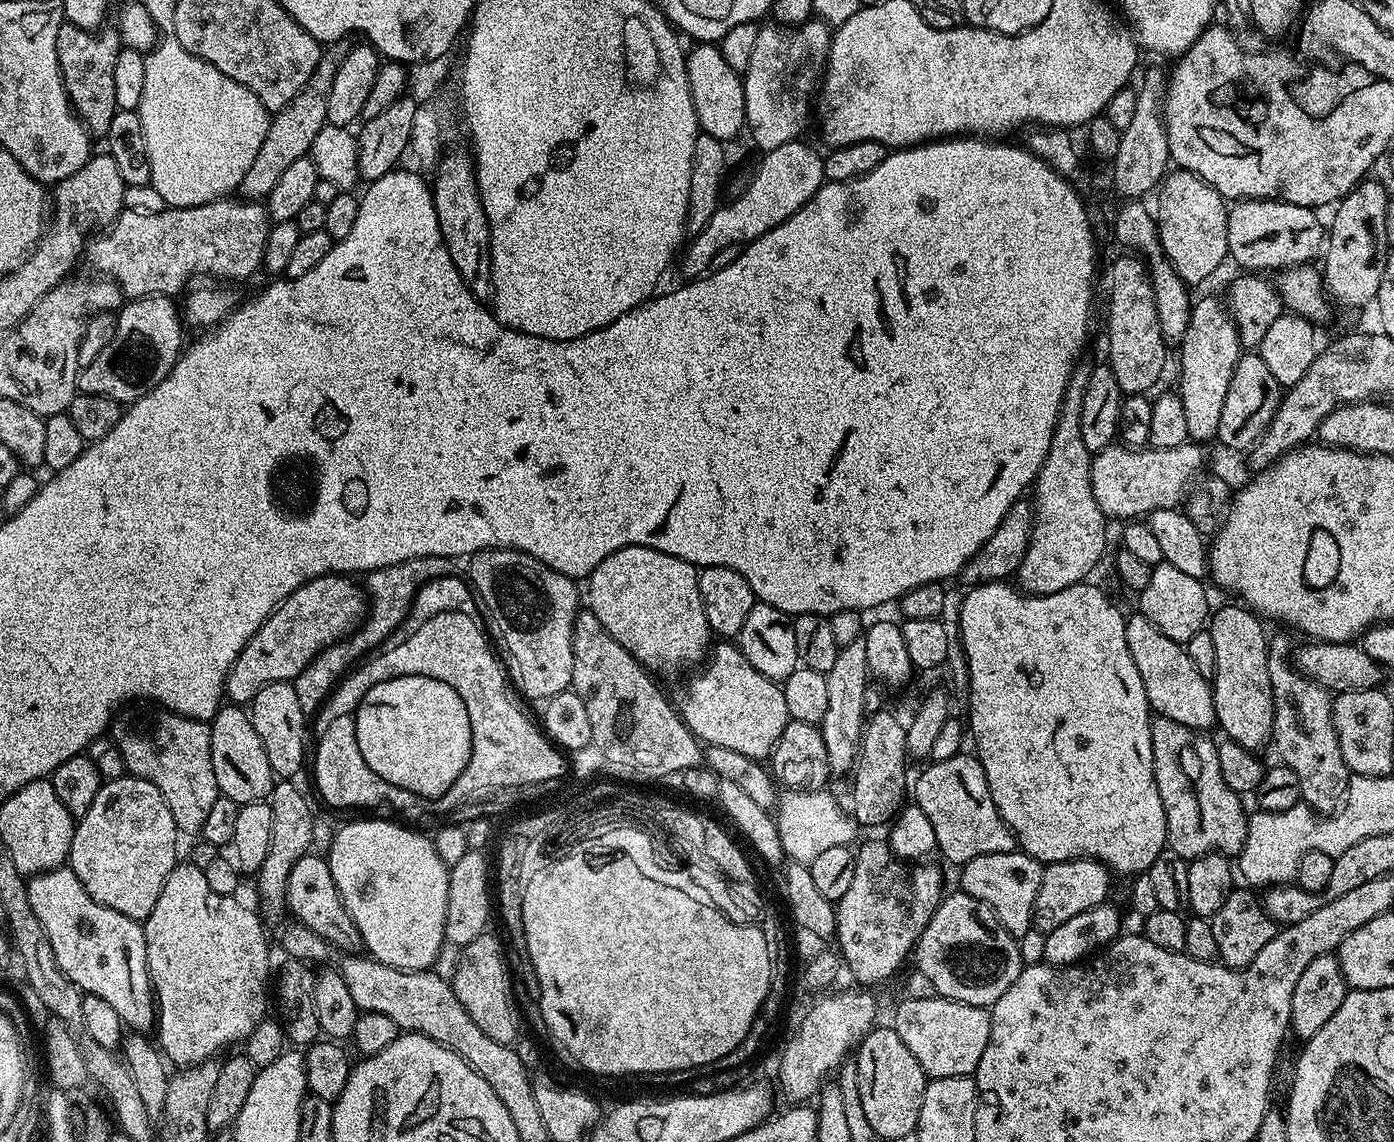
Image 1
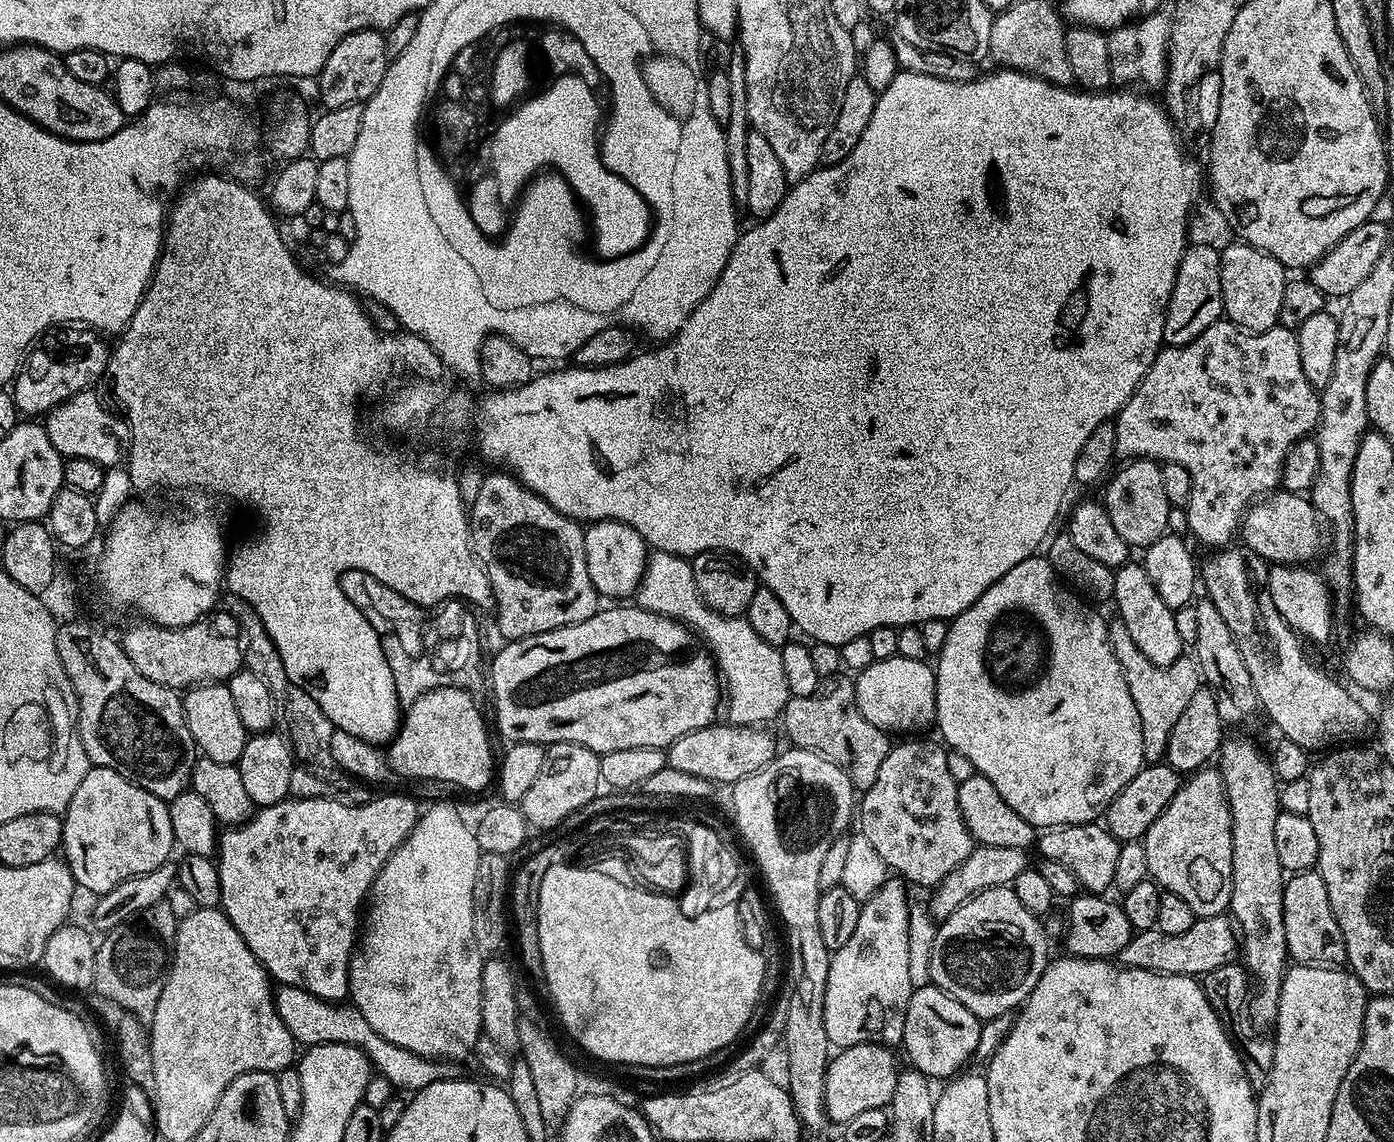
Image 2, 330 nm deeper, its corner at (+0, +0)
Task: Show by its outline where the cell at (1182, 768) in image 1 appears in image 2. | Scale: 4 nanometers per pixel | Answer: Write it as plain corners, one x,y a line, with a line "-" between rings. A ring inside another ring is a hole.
1119,618
1113,619
1108,625
1108,641
1112,643
1114,658
1118,658
1118,666
1122,666
1130,698
1134,698
1134,710
1138,710
1145,761
1163,761
1164,751
1170,742
1170,730
1174,730
1178,718
1182,718
1182,710
1186,710
1190,698
1194,698
1194,690
1202,687
1200,669
1195,659
1187,655
1179,656
1170,666
1154,666
1154,662
1150,662
1150,658
1146,658
1146,654
1142,654
1142,650
1134,646
1130,630
1126,630
1126,626

